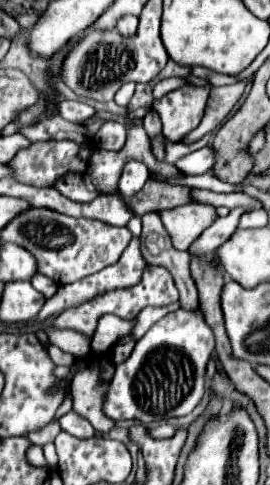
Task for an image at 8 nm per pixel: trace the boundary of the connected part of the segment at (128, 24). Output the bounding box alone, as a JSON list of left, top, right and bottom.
[117,17,137,37]

